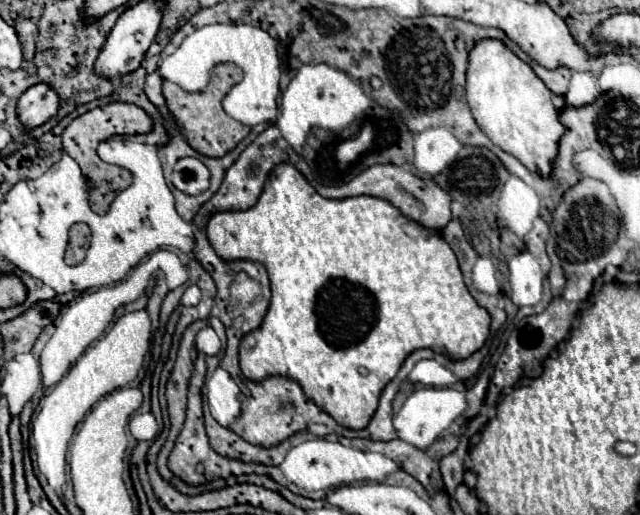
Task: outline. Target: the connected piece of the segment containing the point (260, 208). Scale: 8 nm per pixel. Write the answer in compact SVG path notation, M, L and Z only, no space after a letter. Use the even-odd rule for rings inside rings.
M281 163L271 171L267 183L265 183L265 189L263 189L259 201L255 203L255 207L251 207L247 211L215 213L207 223L207 237L209 237L211 247L223 261L237 261L237 259L257 261L257 263L265 265L265 269L269 273L271 291L273 291L269 311L265 315L261 327L257 331L249 333L241 341L241 347L239 347L239 361L241 361L243 375L249 381L263 381L265 377L271 377L271 375L283 375L283 377L297 381L301 385L301 389L305 391L305 395L319 409L327 411L341 427L359 431L369 425L373 413L377 411L381 391L397 375L397 371L403 365L403 361L407 359L407 355L411 355L415 349L433 349L435 353L443 353L453 359L467 359L469 355L473 355L475 351L479 351L483 347L483 343L489 335L491 317L487 315L487 311L483 307L477 305L477 301L467 291L455 253L451 251L451 247L447 247L447 243L443 243L443 239L437 233L405 219L385 199L375 199L375 197L367 197L367 195L347 197L341 201L325 199L305 181L305 177L291 163Z

